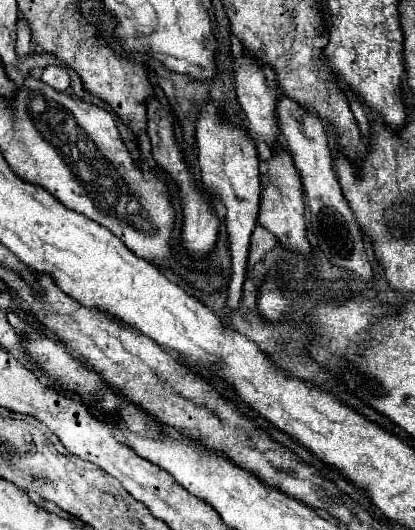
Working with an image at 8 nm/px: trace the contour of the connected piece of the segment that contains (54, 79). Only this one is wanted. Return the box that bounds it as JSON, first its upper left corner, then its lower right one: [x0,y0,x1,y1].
[40,65,70,93]

